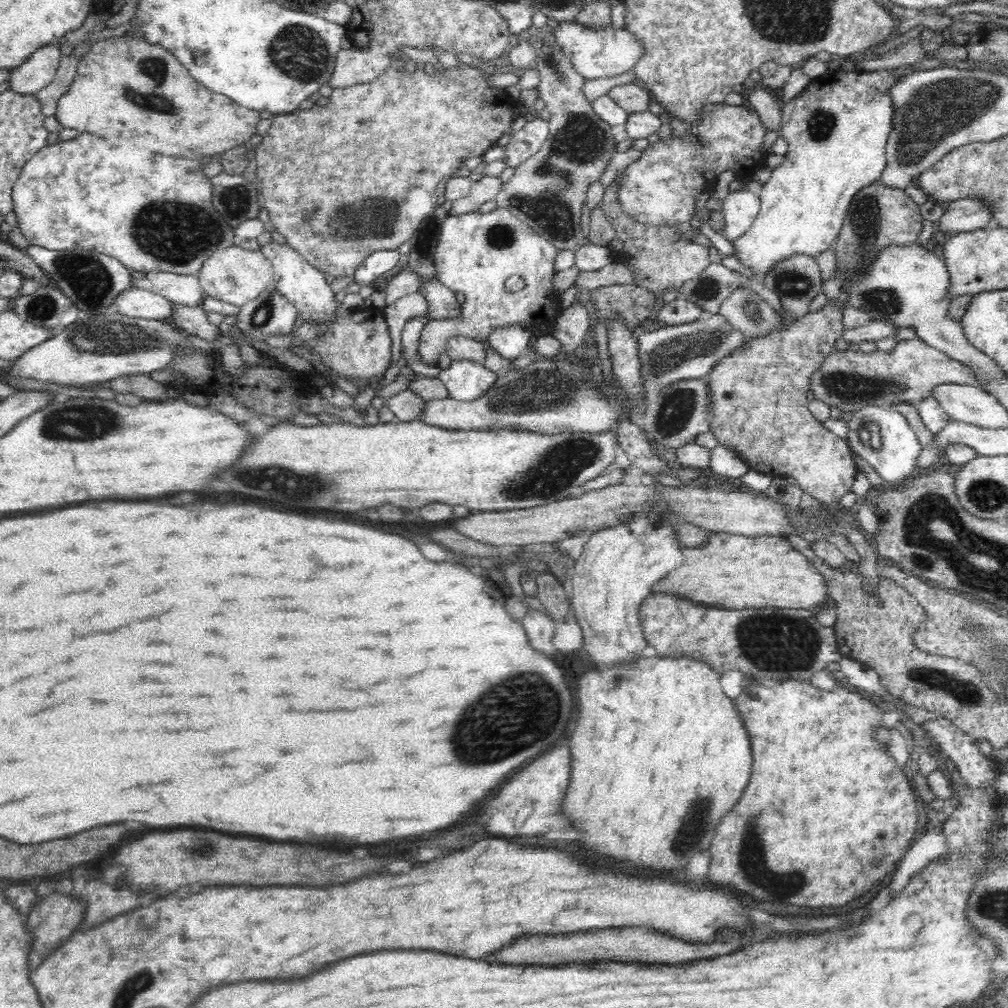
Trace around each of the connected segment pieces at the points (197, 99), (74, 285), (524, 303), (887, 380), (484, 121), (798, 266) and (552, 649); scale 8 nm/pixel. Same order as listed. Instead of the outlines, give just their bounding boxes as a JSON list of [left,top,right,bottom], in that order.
[[55,36,262,160],[26,245,134,316],[418,208,560,365],[808,337,983,424],[255,64,518,276],[761,254,823,317],[524,610,557,656]]

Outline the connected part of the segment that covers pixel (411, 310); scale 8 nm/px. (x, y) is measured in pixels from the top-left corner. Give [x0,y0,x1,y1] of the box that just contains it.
[381,291,429,363]

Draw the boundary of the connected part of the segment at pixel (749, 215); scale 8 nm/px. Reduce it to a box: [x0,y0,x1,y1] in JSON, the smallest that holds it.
[721,188,761,243]

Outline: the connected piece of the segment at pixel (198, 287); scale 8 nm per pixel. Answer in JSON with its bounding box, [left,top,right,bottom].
[148,272,206,306]

